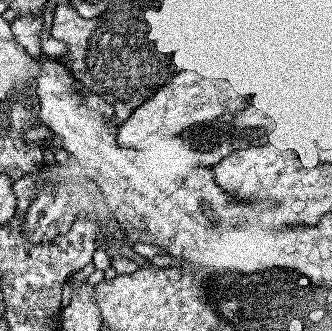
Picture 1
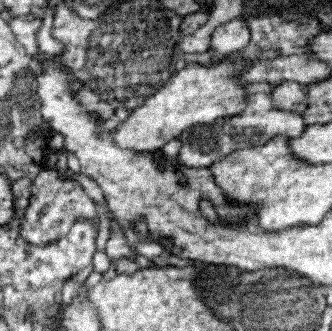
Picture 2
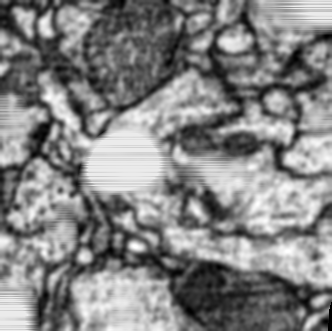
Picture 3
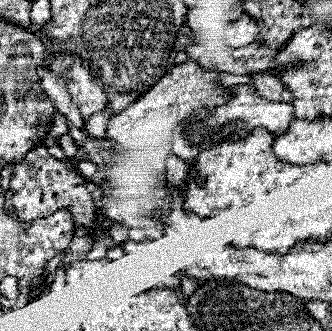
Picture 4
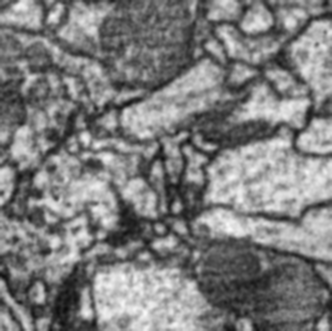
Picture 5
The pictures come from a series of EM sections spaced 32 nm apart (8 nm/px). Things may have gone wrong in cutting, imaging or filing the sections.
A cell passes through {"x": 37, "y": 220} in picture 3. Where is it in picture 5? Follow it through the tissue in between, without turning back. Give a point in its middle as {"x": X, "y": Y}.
{"x": 62, "y": 187}

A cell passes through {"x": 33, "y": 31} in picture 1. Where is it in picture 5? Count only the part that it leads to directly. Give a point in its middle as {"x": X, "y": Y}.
{"x": 26, "y": 14}

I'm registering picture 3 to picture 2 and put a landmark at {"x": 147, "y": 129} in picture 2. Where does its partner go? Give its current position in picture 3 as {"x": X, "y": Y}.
{"x": 142, "y": 126}

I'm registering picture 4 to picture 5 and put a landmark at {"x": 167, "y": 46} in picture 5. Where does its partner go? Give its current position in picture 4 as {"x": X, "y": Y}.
{"x": 148, "y": 46}

